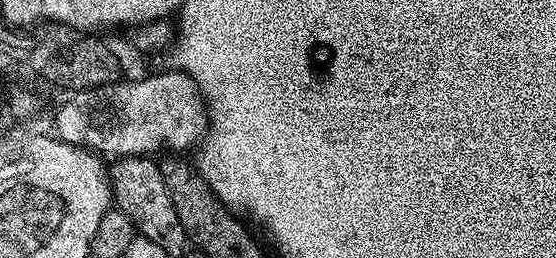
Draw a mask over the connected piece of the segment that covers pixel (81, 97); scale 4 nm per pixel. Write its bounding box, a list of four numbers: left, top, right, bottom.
[55,69,209,159]

